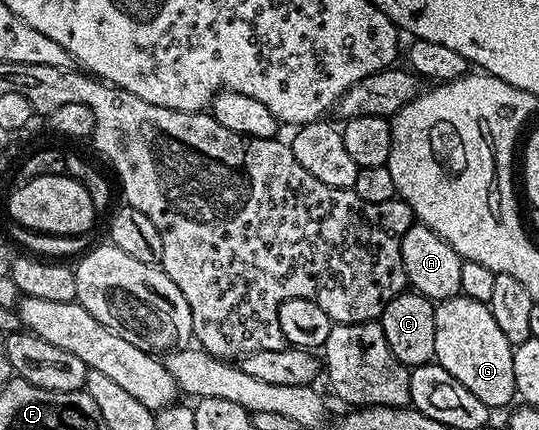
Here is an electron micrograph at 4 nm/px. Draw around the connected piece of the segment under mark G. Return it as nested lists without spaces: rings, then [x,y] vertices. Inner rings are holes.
[[[456,295],[440,300],[435,306],[435,361],[459,385],[466,387],[483,405],[491,409],[505,407],[514,402],[515,365],[513,364],[514,344],[503,337],[495,317],[491,317],[488,303],[469,299],[466,295]]]

